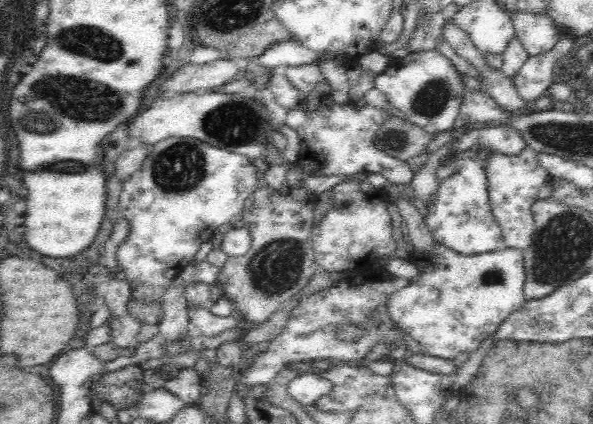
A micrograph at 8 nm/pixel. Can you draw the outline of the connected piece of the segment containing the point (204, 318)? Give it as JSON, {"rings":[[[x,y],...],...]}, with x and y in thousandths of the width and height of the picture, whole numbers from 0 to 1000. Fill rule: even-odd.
{"rings":[[[315,719],[314,726],[317,755],[346,792],[369,790],[390,771],[406,771],[406,757],[398,741],[366,745],[349,722]]]}

